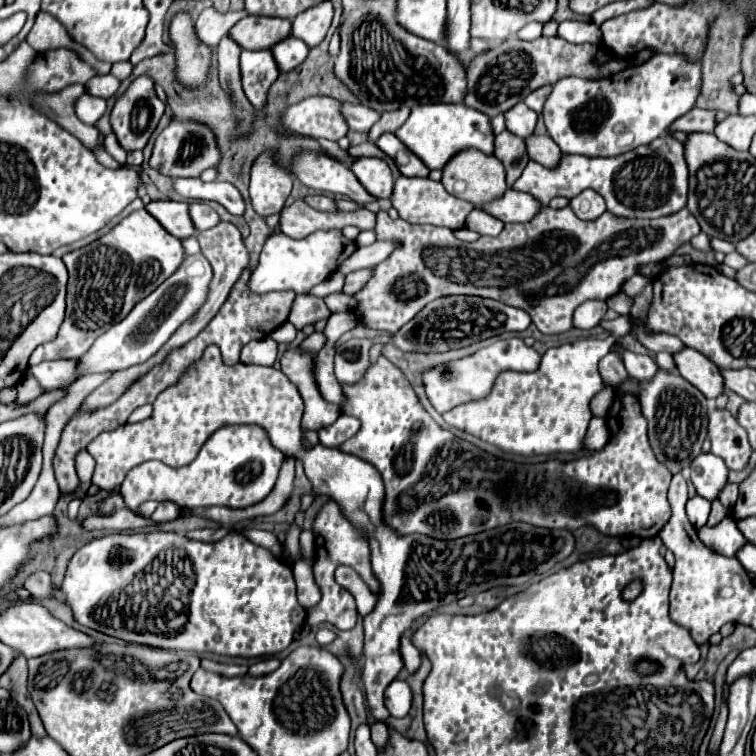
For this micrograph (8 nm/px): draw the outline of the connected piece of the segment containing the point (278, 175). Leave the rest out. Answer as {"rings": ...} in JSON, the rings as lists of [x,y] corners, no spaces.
{"rings":[[[274,153],[260,155],[250,173],[250,201],[260,217],[270,217],[284,209],[292,189],[288,169],[276,165]]]}

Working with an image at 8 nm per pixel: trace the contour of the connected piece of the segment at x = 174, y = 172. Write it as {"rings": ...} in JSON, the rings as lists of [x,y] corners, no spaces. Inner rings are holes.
{"rings":[[[174,117],[170,125],[158,135],[150,157],[150,165],[168,177],[200,177],[204,169],[216,167],[220,159],[222,155],[216,145],[216,135],[212,127],[198,121],[182,121]]]}

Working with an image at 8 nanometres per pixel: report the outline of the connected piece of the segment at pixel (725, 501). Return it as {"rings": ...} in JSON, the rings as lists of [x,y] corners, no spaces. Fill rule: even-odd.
{"rings":[[[728,482],[722,492],[719,495],[721,503],[724,505],[727,511],[731,510],[737,501],[739,494],[738,485]]]}

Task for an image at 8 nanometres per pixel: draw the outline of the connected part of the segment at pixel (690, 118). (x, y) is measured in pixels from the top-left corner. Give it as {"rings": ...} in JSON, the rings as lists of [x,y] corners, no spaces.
{"rings":[[[694,107],[682,119],[672,123],[670,129],[684,131],[684,133],[696,133],[696,131],[714,131],[714,127],[716,127],[716,111]]]}

